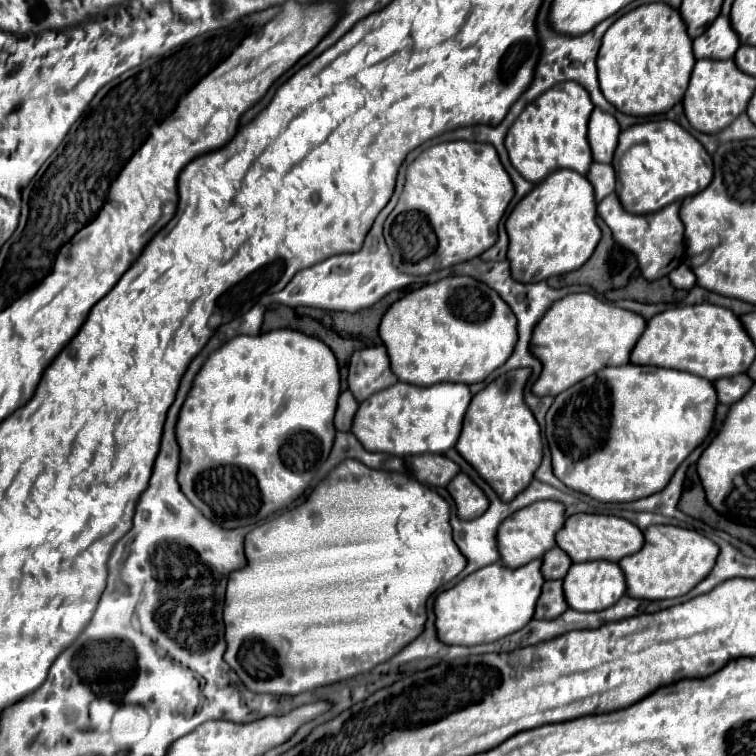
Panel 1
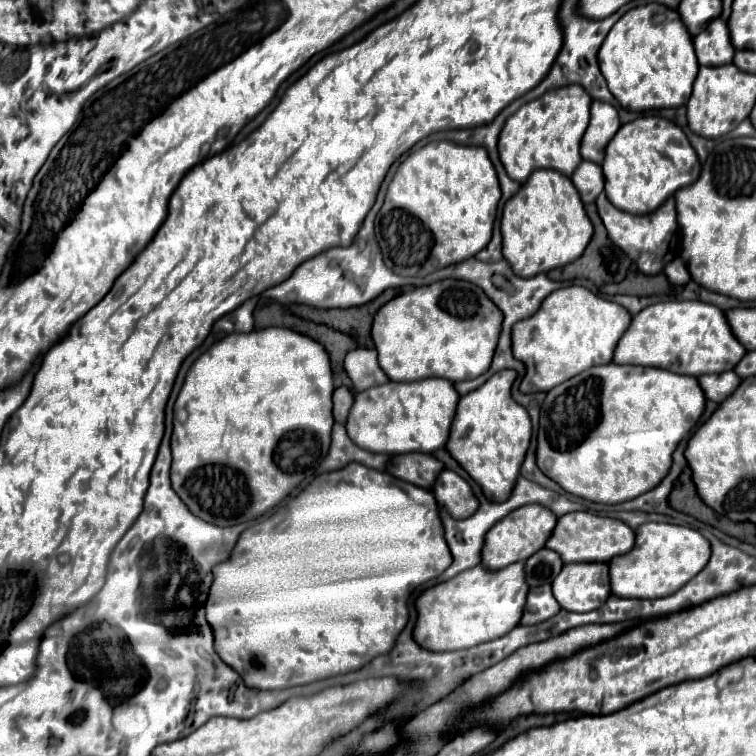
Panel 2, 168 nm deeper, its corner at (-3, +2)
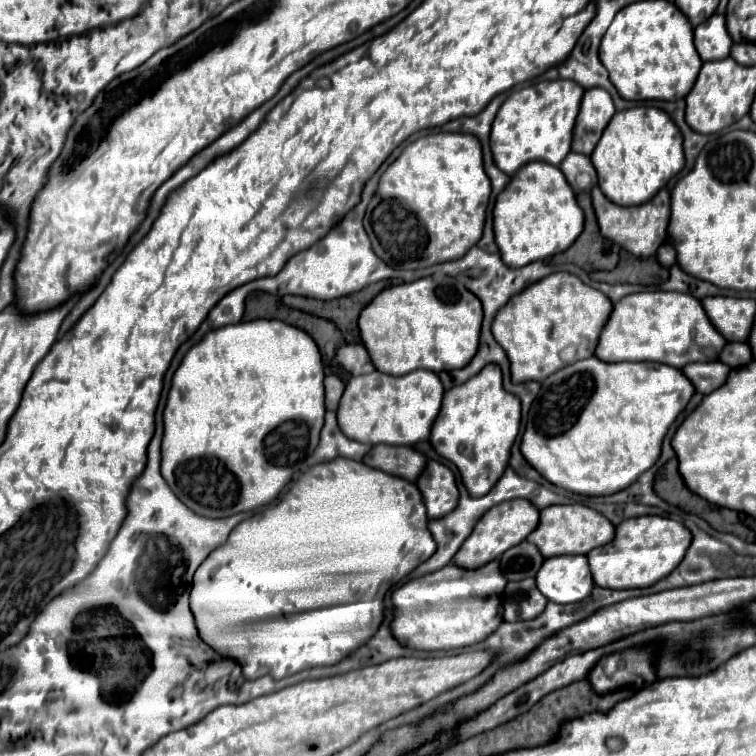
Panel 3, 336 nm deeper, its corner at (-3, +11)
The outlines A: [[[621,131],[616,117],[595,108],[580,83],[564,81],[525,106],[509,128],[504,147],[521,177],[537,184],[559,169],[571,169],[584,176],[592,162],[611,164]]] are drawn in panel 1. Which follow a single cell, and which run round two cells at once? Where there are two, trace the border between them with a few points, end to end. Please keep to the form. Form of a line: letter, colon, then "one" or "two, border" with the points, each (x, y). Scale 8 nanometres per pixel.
A: two, border (594, 107), (587, 124), (587, 141), (591, 149), (593, 161)

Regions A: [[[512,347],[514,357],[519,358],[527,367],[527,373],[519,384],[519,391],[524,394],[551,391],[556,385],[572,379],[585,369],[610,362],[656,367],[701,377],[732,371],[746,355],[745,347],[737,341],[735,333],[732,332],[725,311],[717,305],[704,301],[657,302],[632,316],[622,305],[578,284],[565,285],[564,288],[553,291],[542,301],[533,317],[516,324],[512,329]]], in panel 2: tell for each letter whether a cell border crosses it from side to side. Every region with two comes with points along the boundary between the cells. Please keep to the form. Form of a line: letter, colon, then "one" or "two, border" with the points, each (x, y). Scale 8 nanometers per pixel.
A: two, border (633, 316), (631, 323), (616, 343), (612, 355), (613, 361)

